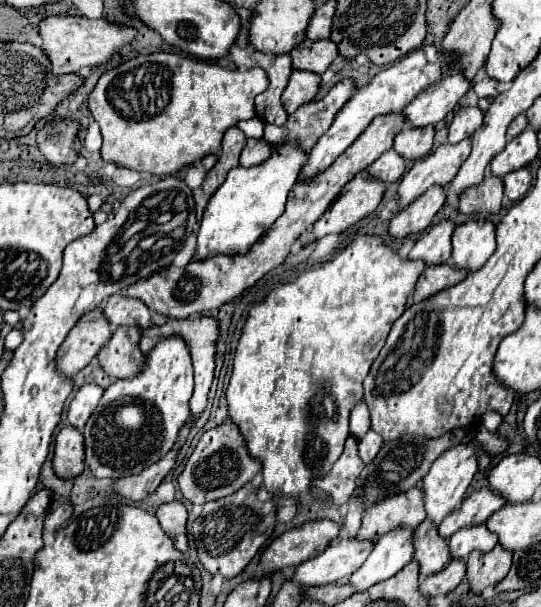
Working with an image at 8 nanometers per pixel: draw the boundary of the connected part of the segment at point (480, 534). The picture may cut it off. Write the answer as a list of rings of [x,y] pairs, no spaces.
[[[486,524],[458,530],[458,534],[454,534],[454,538],[448,540],[450,560],[462,560],[464,556],[468,556],[474,550],[478,550],[478,552],[492,550],[496,546],[496,542],[498,542],[496,534],[488,532]]]

